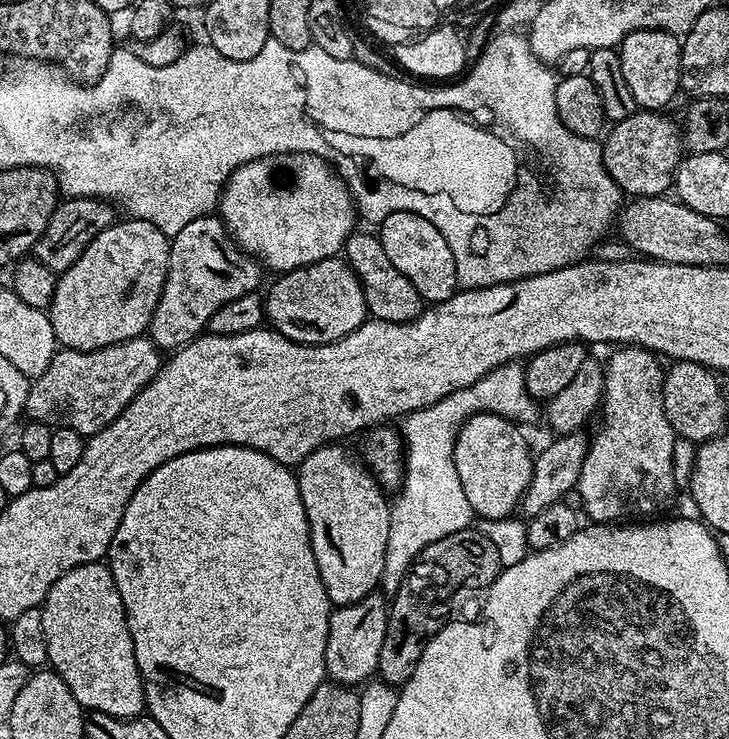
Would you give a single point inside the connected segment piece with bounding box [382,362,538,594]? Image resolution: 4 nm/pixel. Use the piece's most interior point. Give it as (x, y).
(432, 503)

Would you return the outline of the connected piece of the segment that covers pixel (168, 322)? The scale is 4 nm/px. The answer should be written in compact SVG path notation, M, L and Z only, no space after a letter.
M219 215L199 216L171 237L166 282L147 335L161 350L183 348L207 329L210 314L218 306L226 306L226 302L234 302L242 294L257 291L261 287L260 272L260 261L245 255Z

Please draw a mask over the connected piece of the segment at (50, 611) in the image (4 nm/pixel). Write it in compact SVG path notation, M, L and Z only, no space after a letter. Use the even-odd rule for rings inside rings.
M107 563L79 564L77 568L62 574L62 578L50 586L40 613L51 671L60 675L66 686L70 686L70 694L74 694L81 708L123 720L131 720L145 711L144 679L140 676L138 662L134 658L134 642L130 638L122 594L118 594L118 586Z

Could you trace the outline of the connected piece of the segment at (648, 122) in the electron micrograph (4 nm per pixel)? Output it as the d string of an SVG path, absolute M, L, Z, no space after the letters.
M638 110L630 118L617 120L603 137L604 165L621 193L629 197L664 196L673 187L680 162L686 155L682 128L660 110Z

